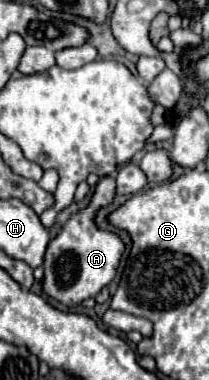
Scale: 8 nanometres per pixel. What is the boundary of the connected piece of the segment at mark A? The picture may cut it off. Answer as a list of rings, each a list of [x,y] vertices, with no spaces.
[[[103,177],[95,193],[89,197],[89,203],[85,209],[73,213],[69,221],[61,227],[59,235],[49,243],[45,253],[45,279],[43,279],[43,291],[57,299],[63,305],[77,305],[83,299],[95,297],[105,285],[109,285],[117,273],[121,255],[125,251],[125,243],[119,235],[111,231],[103,231],[95,223],[95,215],[101,207],[113,205],[115,201],[115,179]]]

